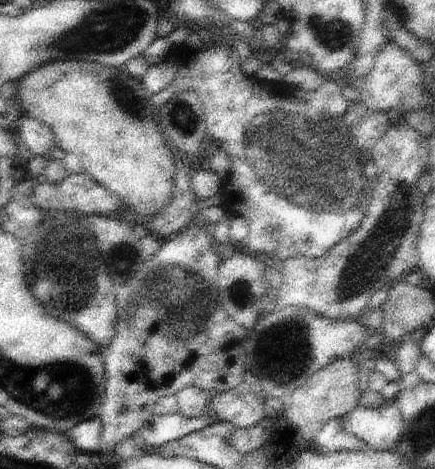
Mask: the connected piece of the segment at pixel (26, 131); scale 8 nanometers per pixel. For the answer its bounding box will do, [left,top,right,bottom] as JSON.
[17,115,58,161]

